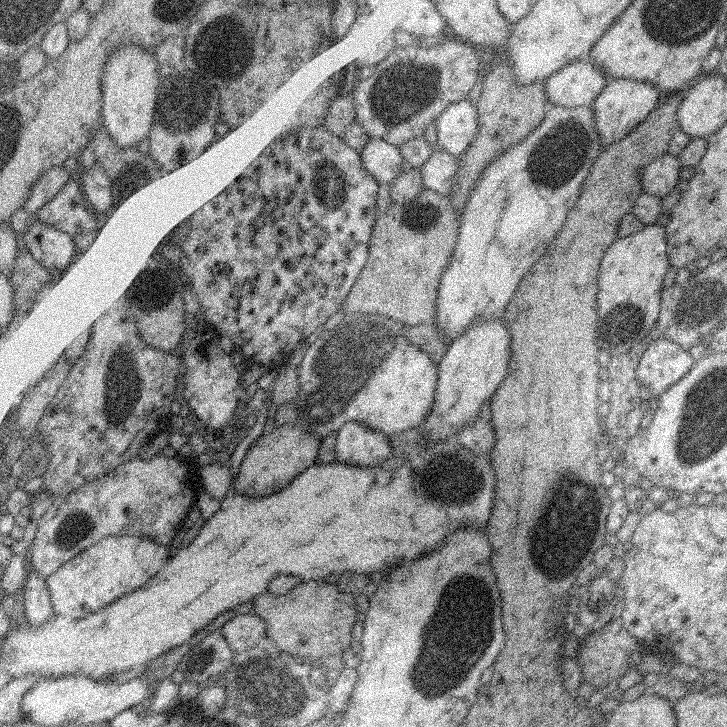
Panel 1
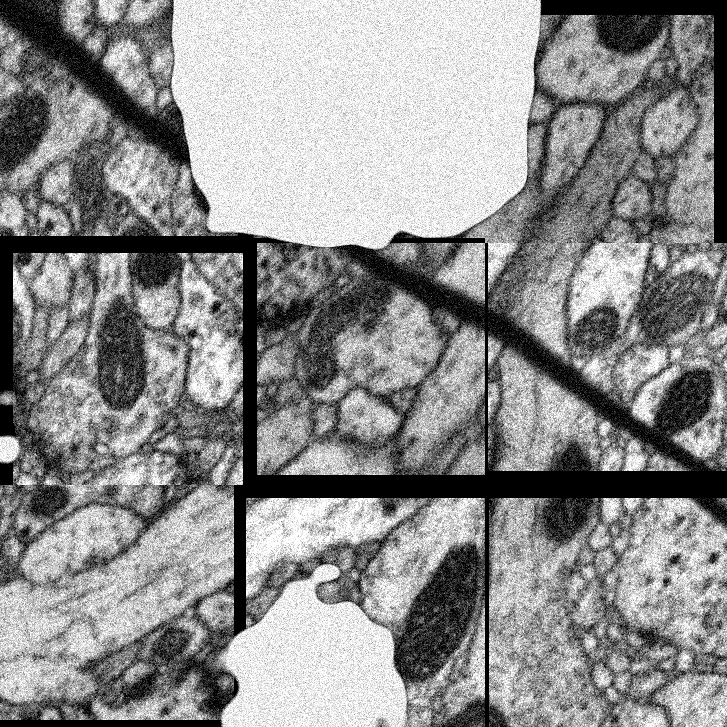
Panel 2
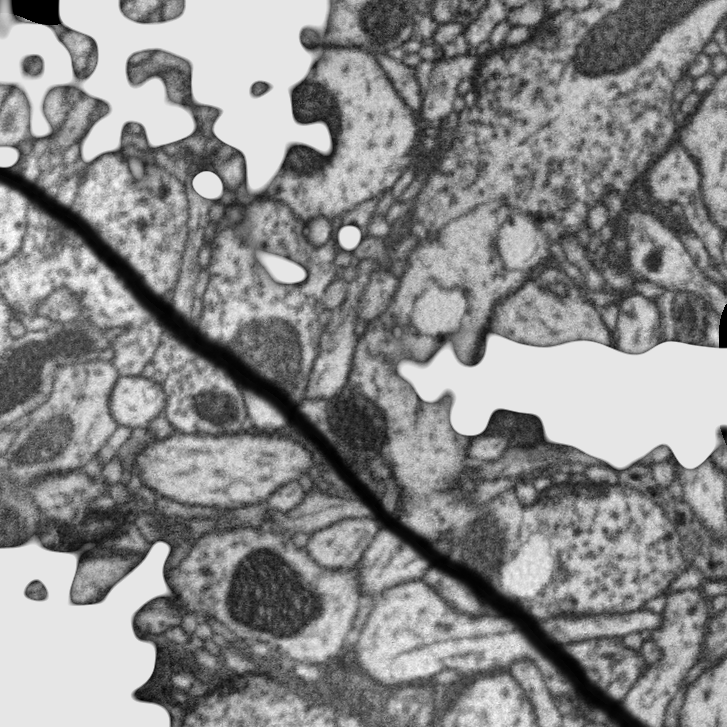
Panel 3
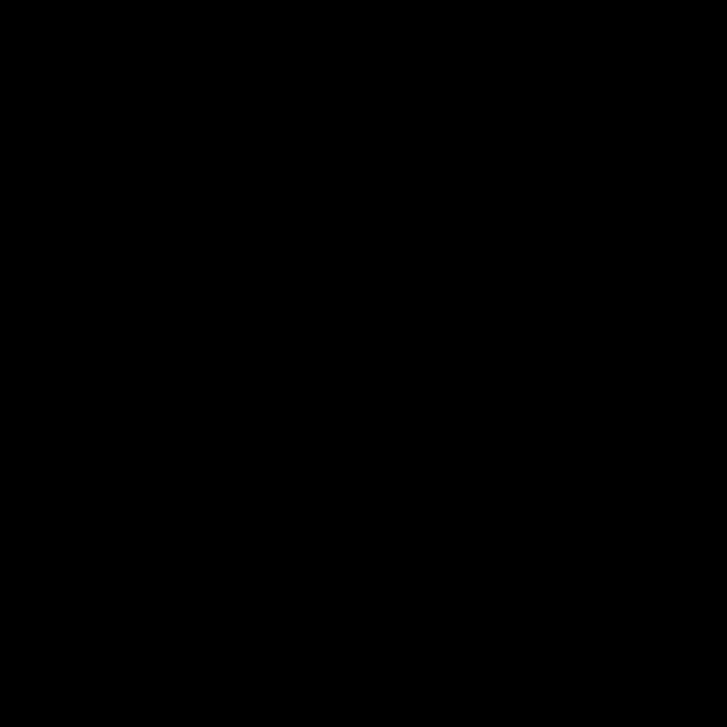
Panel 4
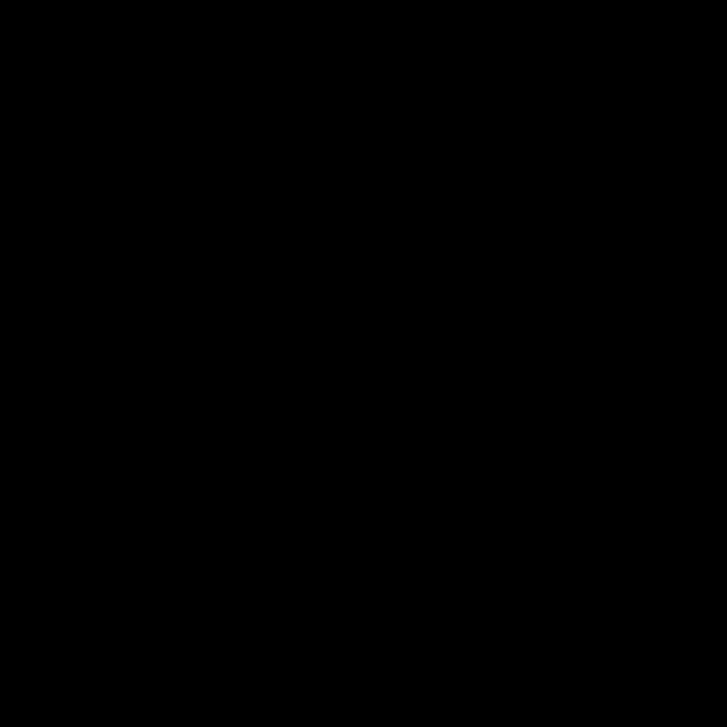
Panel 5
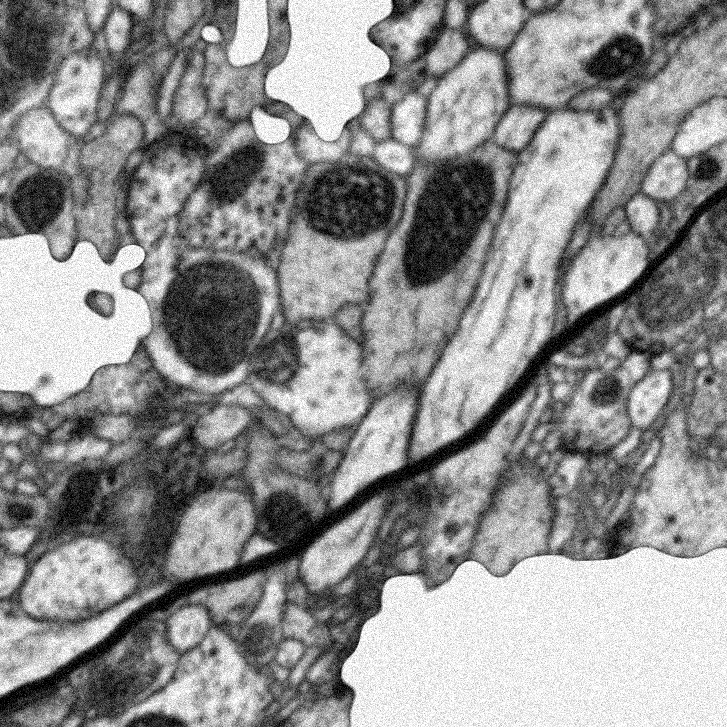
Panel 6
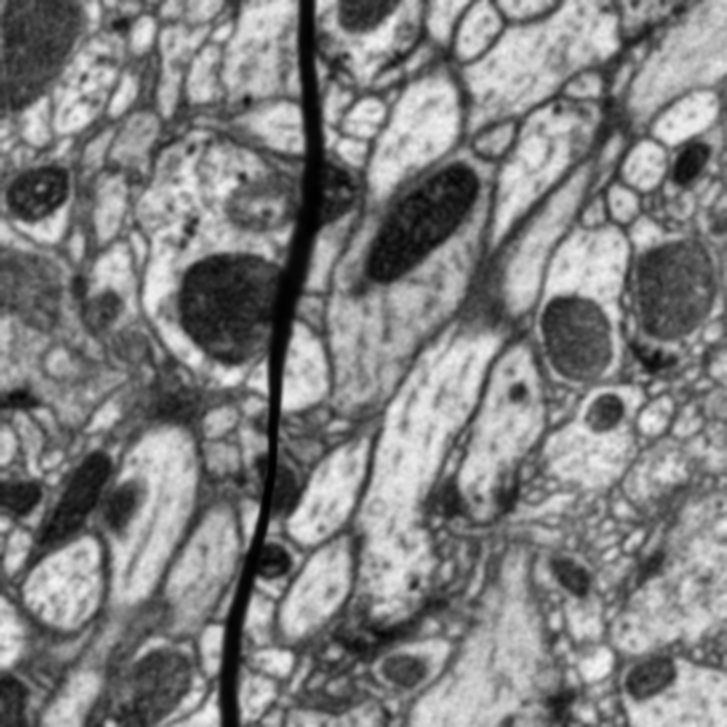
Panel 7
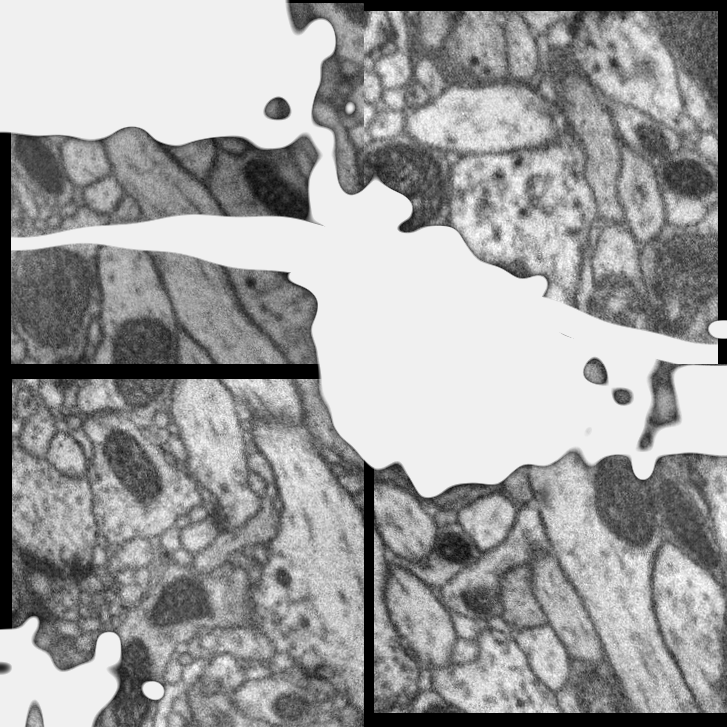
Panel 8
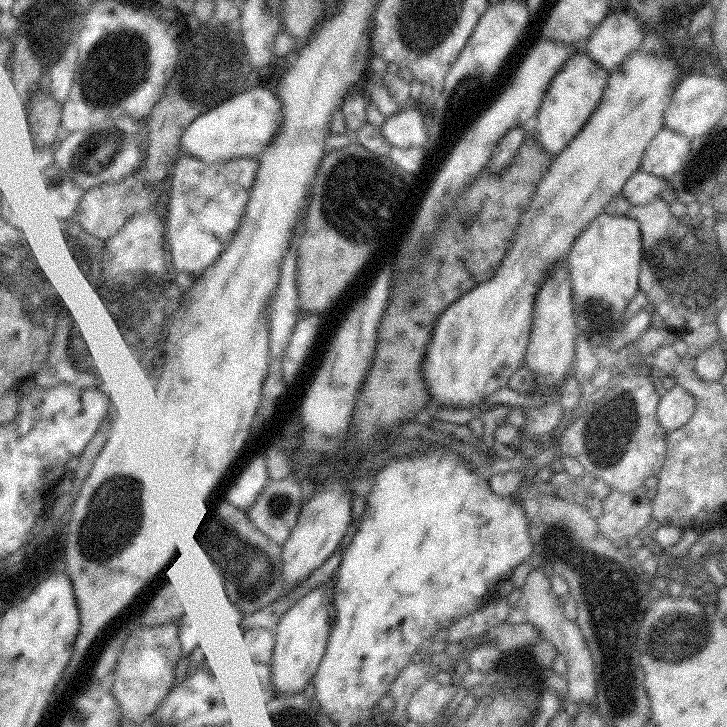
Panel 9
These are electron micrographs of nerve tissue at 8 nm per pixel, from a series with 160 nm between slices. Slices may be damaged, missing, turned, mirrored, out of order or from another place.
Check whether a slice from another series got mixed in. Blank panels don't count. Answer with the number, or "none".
3

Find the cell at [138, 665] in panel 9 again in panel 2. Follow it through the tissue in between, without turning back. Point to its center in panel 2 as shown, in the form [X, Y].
[221, 612]

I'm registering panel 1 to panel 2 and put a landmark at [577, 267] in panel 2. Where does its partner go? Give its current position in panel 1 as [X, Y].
[595, 266]

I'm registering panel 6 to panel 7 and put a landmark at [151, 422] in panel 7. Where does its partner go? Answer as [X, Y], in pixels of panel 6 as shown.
[142, 432]

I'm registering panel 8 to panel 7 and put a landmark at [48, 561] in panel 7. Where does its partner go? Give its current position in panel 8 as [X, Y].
[700, 564]

